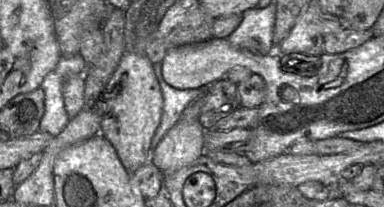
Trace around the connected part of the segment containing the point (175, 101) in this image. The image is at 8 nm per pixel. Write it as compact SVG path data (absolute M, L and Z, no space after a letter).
M161 63L153 64L153 69L163 95L161 121L151 142L151 148L154 151L166 133L180 120L181 113L187 107L187 104L198 96L202 88L174 88L164 80Z

